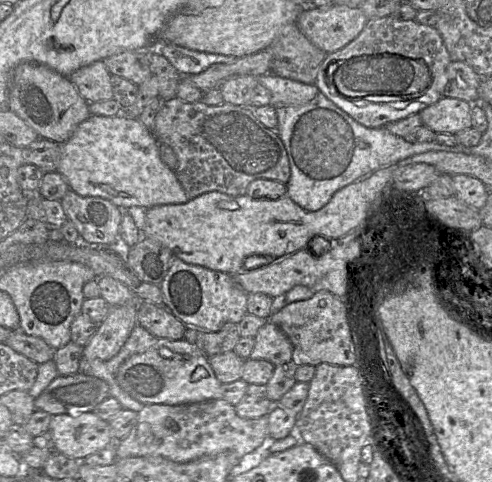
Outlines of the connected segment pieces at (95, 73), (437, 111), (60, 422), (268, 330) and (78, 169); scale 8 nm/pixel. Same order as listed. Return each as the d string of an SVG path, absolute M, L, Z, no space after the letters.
M103 61L81 67L68 78L88 103L113 98L111 74Z
M443 96L419 112L423 125L435 133L456 134L472 127L472 104L462 99Z
M93 411L78 415L53 415L48 431L52 436L55 451L77 461L83 461L87 456L115 443L108 421L99 418Z
M267 321L256 334L251 359L264 359L275 366L292 360L293 345L287 335L274 323Z
M90 115L80 123L71 137L60 145L61 155L57 171L67 181L70 189L80 196L100 197L127 210L138 206L146 209L157 205L183 204L190 200L175 171L161 159L159 143L150 129L139 119L116 116Z

